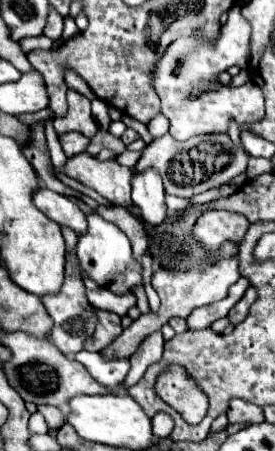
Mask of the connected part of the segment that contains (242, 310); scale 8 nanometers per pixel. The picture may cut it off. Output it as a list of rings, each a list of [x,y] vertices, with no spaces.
[[[251,286],[247,292],[245,292],[245,296],[231,308],[231,312],[229,312],[229,322],[233,324],[233,326],[237,326],[239,322],[243,322],[245,320],[245,316],[247,316],[247,312],[249,312],[249,306],[255,302],[255,298],[257,298],[257,290]]]

